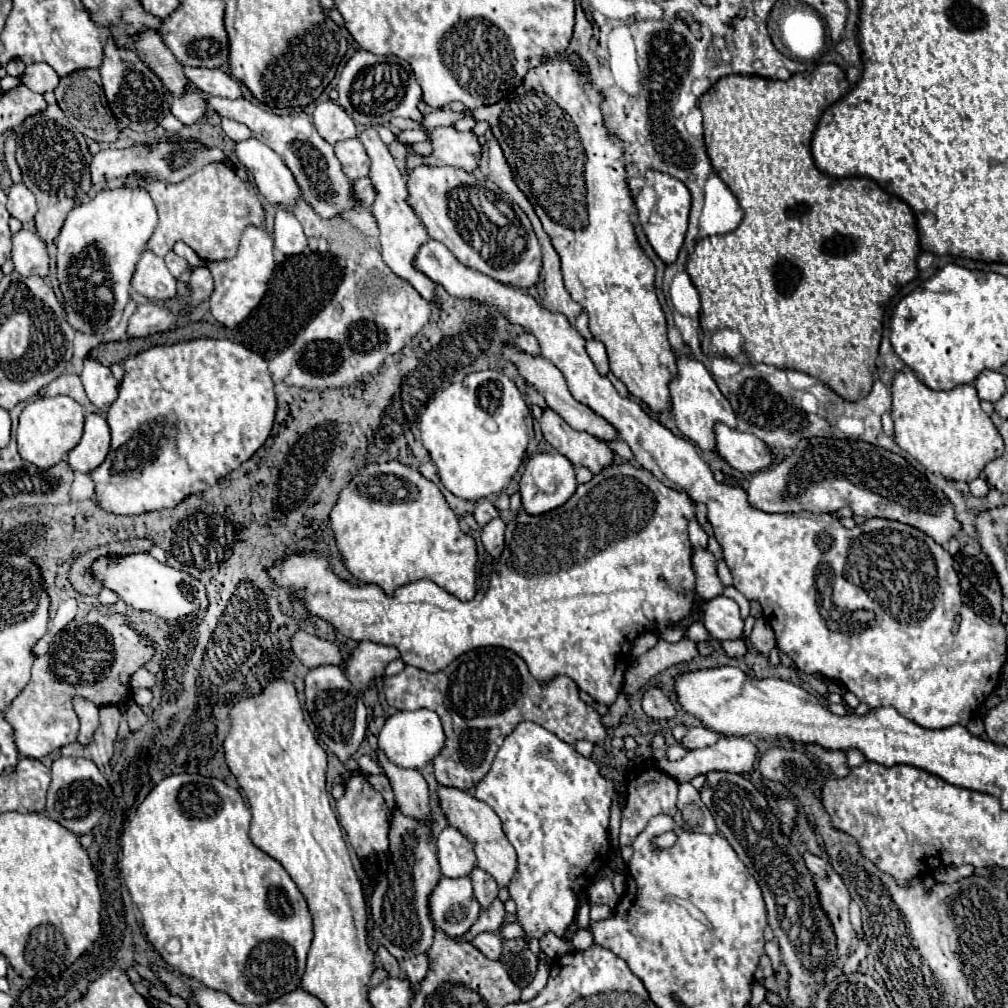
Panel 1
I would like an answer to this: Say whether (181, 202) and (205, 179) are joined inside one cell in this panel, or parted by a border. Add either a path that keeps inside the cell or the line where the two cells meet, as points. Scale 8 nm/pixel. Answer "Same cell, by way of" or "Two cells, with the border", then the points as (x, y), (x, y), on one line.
Same cell, by way of (195, 192)

